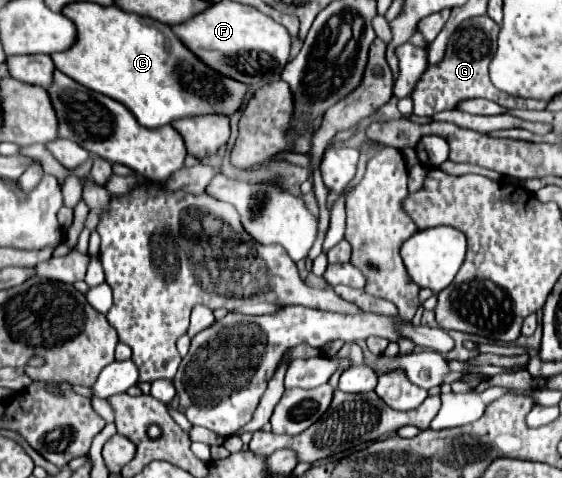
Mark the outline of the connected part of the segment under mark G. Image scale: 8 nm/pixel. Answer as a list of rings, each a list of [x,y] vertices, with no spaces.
[[[478,16],[478,18],[470,18],[466,22],[460,24],[460,28],[452,34],[448,48],[446,48],[446,56],[440,64],[430,66],[418,80],[418,84],[414,86],[416,94],[410,94],[412,102],[414,102],[414,110],[412,114],[416,116],[432,116],[436,112],[442,110],[452,110],[456,108],[460,102],[470,100],[470,98],[486,98],[492,100],[504,108],[528,108],[528,110],[544,110],[546,108],[546,100],[532,100],[532,98],[516,98],[510,96],[506,92],[500,92],[494,88],[494,84],[490,82],[488,76],[488,64],[496,52],[496,38],[498,38],[498,30],[500,26],[488,18],[488,16]]]

